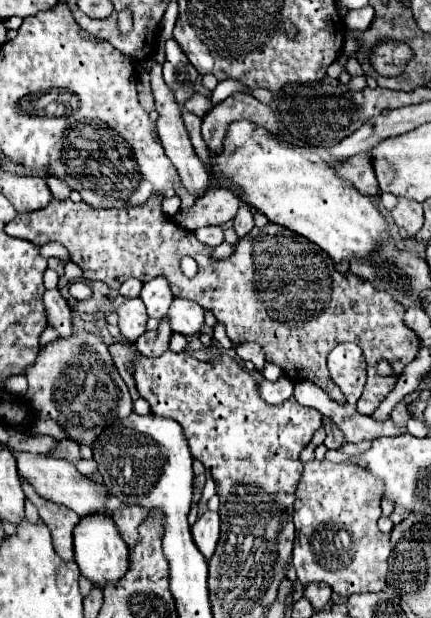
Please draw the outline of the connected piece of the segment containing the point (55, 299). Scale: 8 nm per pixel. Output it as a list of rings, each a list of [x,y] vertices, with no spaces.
[[[59,289],[45,291],[43,295],[45,307],[47,307],[47,317],[49,317],[49,327],[55,327],[59,331],[59,337],[69,337],[73,333],[71,325],[71,309],[67,301],[61,297]]]

